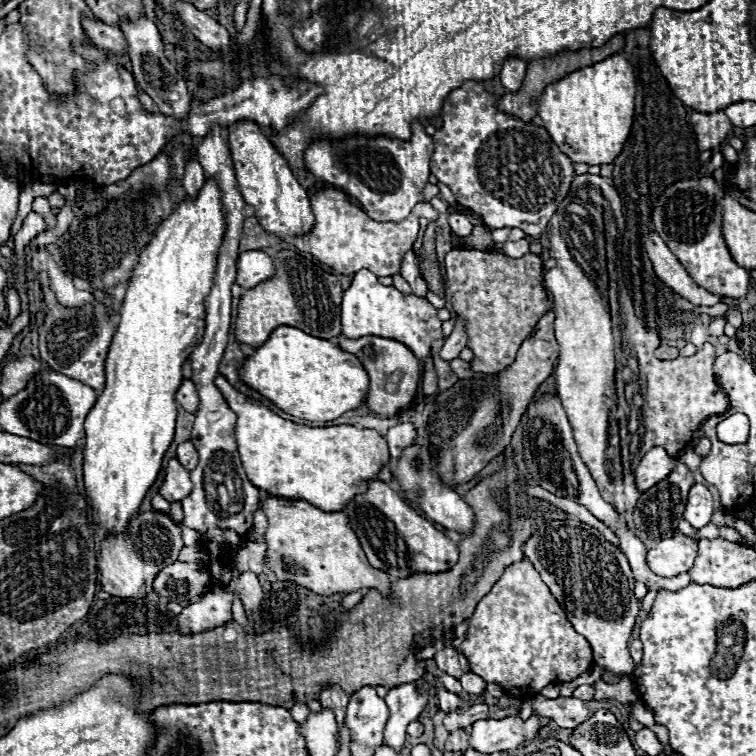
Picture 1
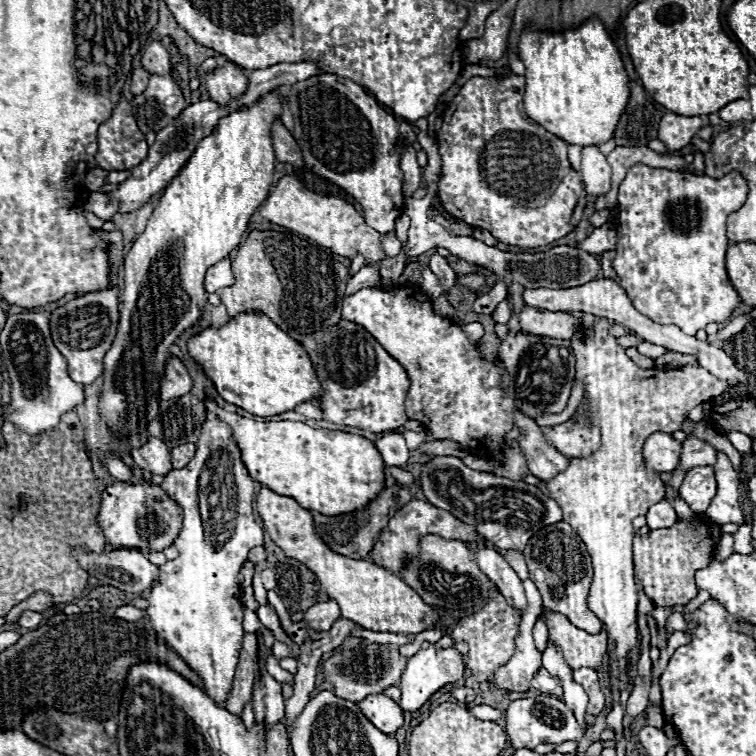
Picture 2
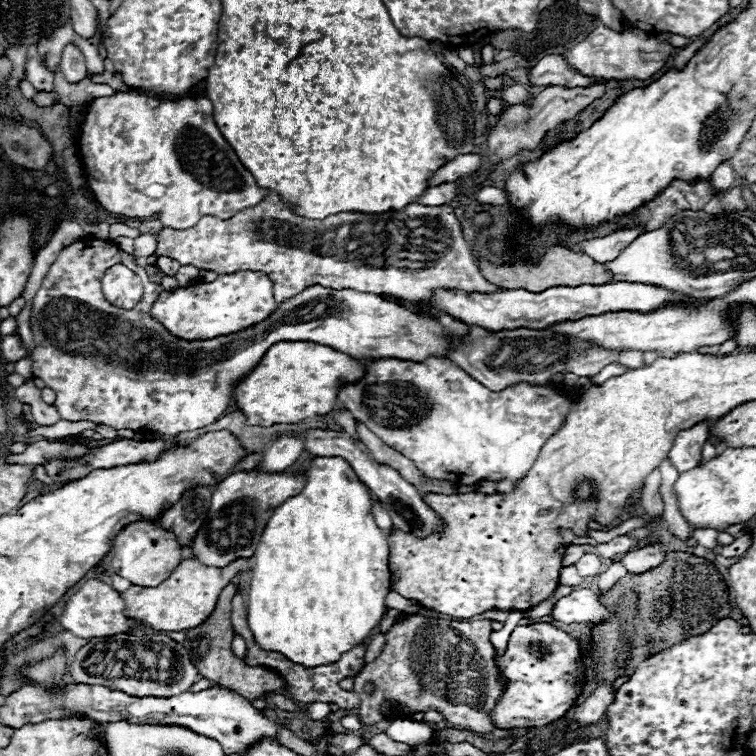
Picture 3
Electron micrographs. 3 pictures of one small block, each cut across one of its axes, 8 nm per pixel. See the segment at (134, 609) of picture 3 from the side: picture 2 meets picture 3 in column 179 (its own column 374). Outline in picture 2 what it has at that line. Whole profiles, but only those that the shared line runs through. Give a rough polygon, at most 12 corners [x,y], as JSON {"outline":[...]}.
{"outline":[[268,488],[264,530],[366,630],[420,634],[440,614],[402,578],[334,554],[312,512]]}

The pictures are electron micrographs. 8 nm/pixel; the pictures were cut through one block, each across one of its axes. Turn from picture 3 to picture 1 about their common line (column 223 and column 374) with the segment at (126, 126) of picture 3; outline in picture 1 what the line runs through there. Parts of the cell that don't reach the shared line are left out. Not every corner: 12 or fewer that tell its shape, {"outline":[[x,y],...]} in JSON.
{"outline":[[362,134],[316,138],[314,176],[374,220],[400,222],[422,202],[434,142]]}

